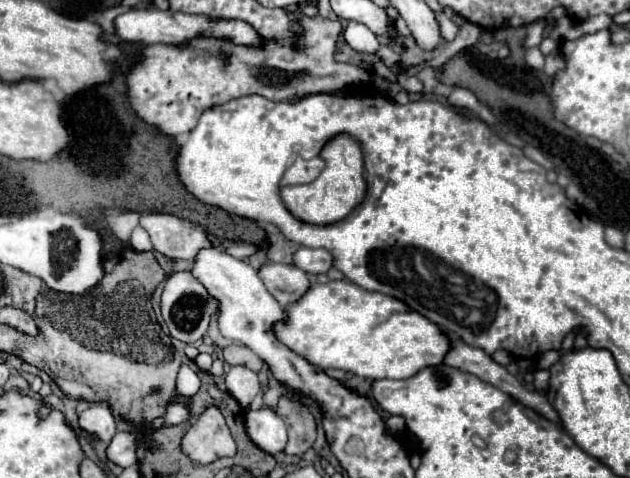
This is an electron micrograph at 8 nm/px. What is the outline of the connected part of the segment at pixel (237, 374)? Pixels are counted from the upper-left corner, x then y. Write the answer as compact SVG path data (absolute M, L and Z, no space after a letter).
M233 366L227 376L227 390L231 392L231 396L245 408L247 404L251 404L251 400L255 398L255 394L259 392L259 380L257 374L245 366Z

